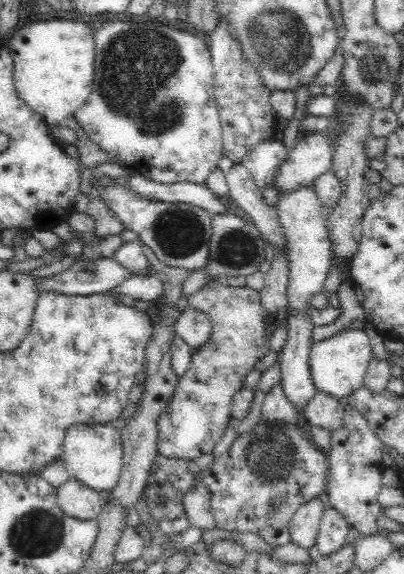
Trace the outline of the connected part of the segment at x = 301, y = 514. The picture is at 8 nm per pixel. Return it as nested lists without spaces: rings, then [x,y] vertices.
[[[319,496],[300,505],[289,525],[294,543],[305,548],[315,545],[319,533],[319,521],[326,503],[325,497]]]

